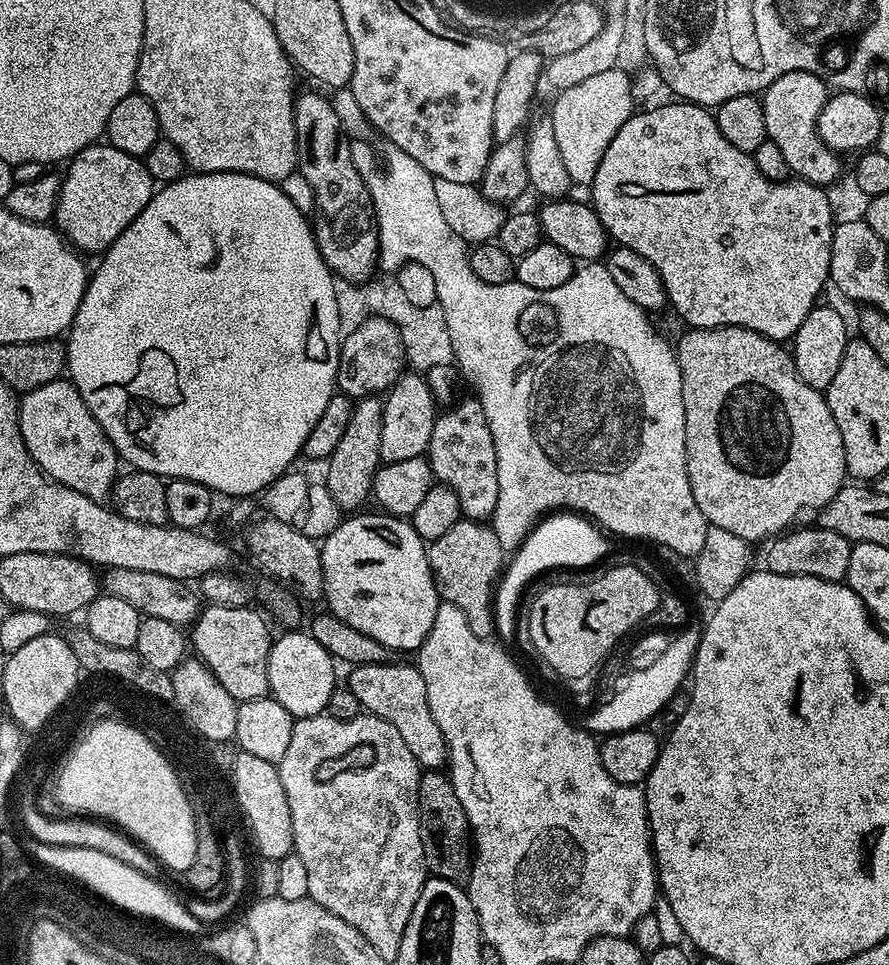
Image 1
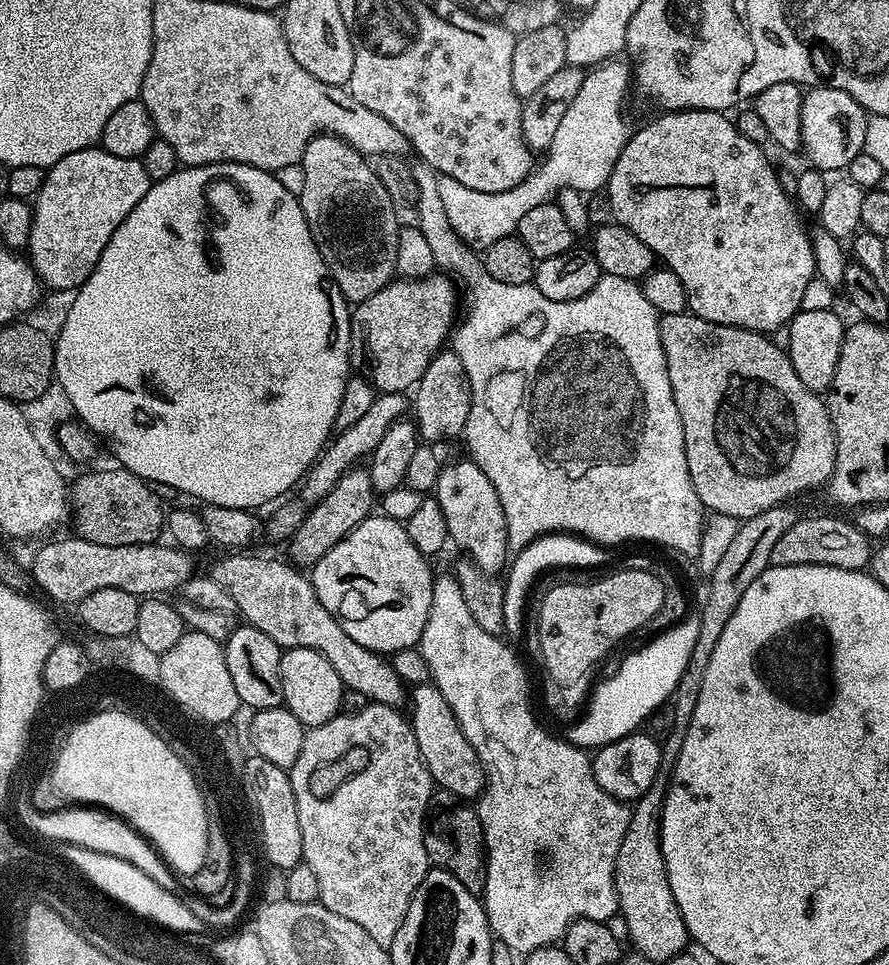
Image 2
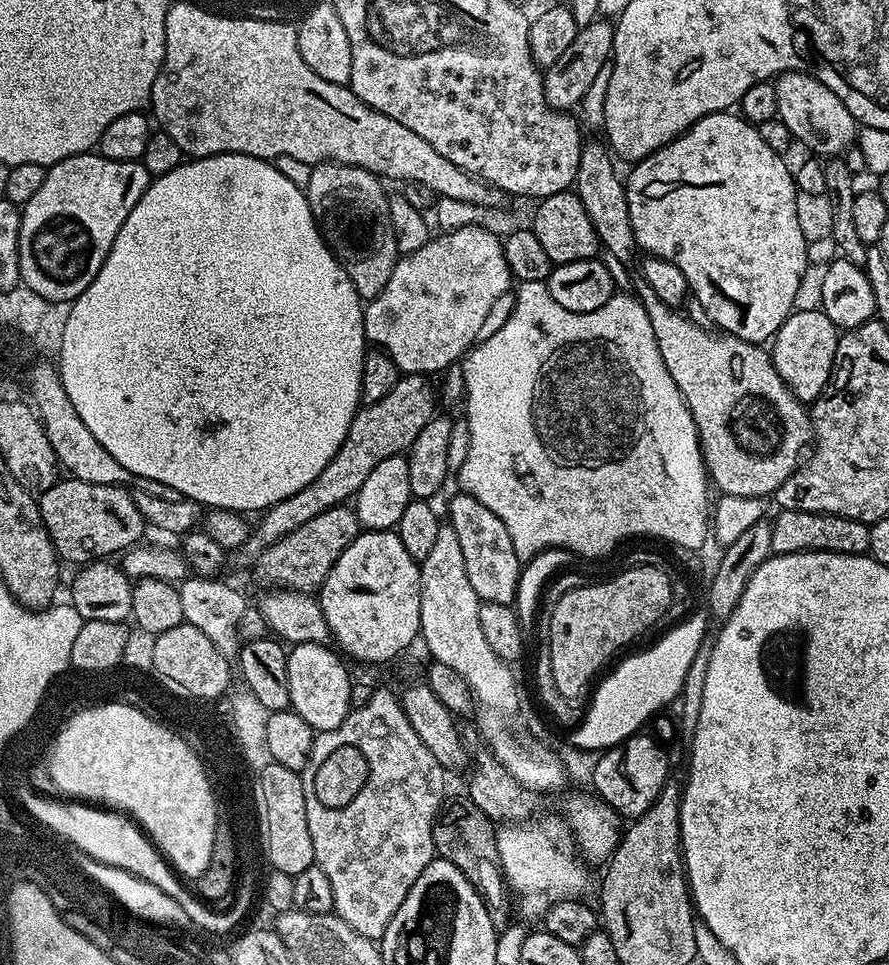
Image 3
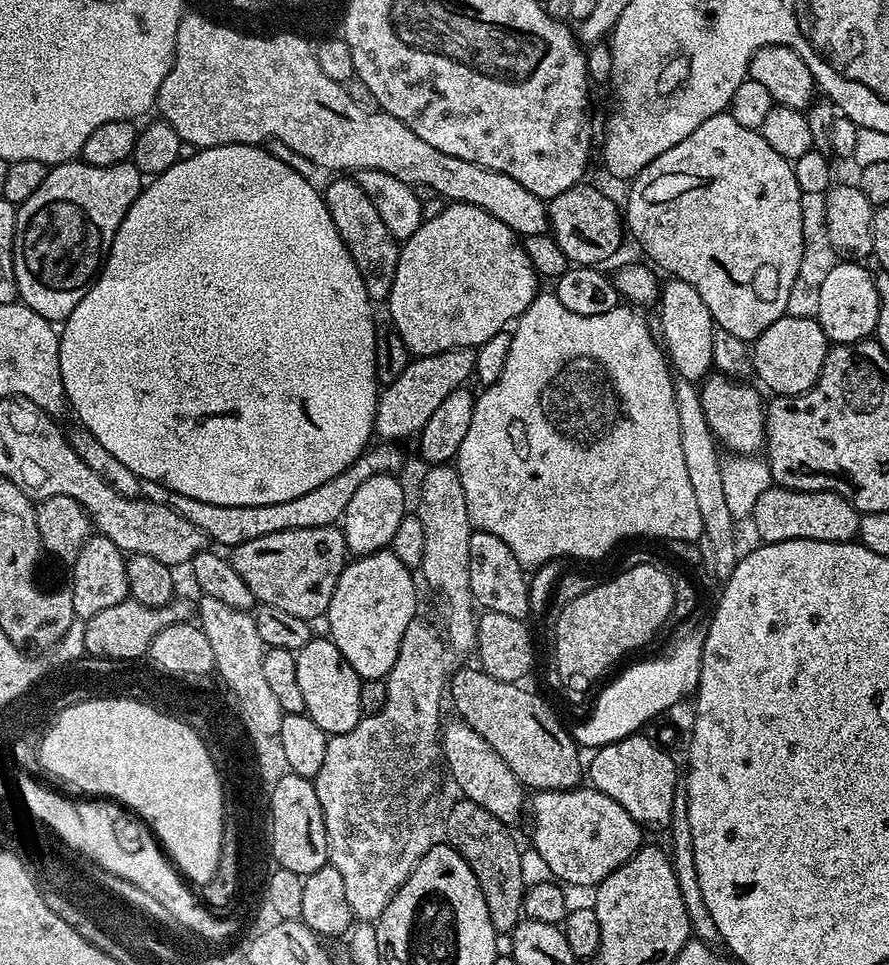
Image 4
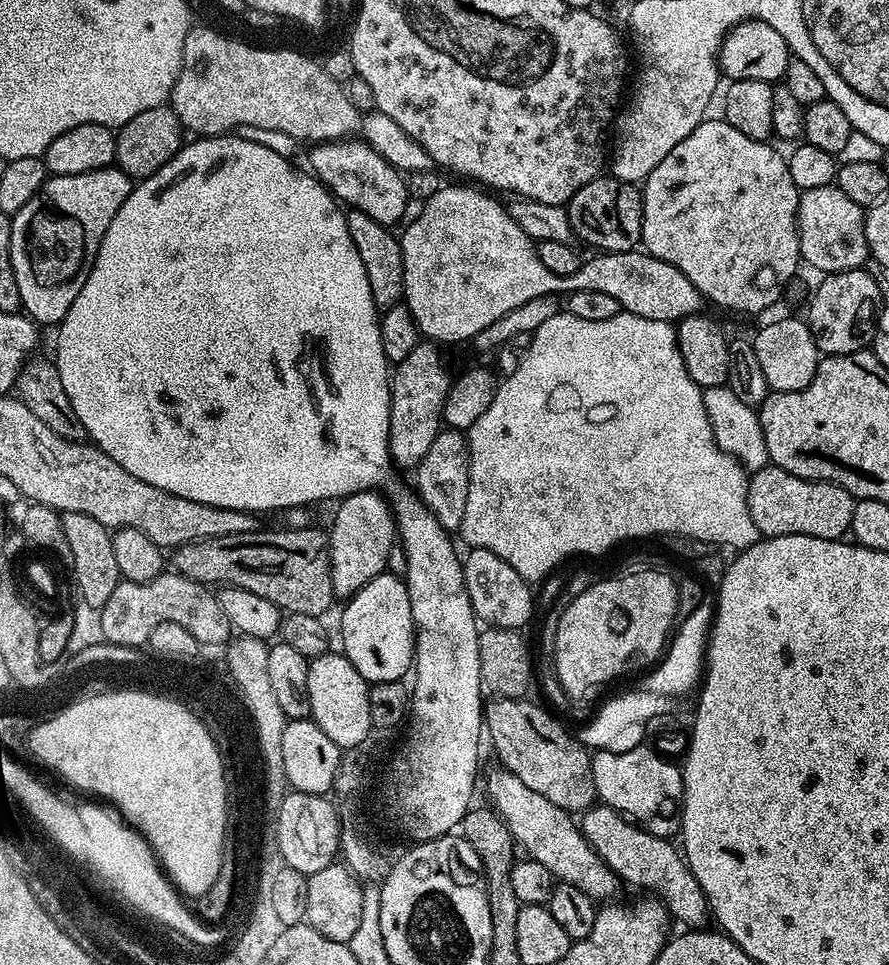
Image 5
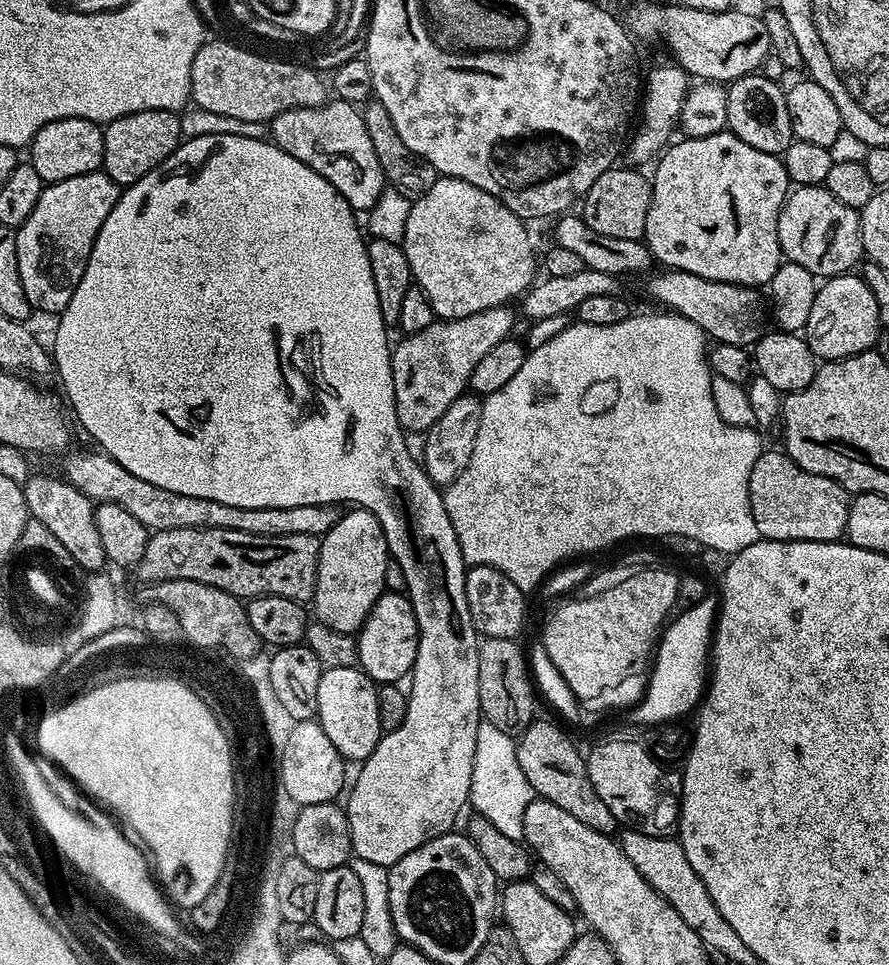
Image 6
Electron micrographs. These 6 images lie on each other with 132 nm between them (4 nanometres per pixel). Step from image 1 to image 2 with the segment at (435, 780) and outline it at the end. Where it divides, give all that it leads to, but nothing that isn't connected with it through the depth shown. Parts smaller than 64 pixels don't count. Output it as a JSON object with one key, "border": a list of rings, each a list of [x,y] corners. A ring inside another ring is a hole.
{"border":[[[448,803],[452,804],[438,809],[437,812],[435,809],[427,817],[424,826],[426,854],[435,867],[443,868],[454,878],[458,878],[458,882],[462,882],[462,886],[466,886],[466,890],[470,890],[470,894],[479,897],[484,891],[484,883],[486,882],[486,870],[484,869],[486,853],[482,822],[471,803]]]}

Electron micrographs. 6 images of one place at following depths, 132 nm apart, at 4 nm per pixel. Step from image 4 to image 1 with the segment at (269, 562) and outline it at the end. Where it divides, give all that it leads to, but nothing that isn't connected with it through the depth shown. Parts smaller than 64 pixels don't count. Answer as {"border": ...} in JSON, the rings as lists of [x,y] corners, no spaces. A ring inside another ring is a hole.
{"border":[[[379,395],[357,399],[352,405],[350,422],[334,454],[328,457],[329,476],[326,479],[327,495],[342,510],[360,510],[364,503],[369,503],[372,495],[372,478],[380,467],[380,439],[382,438],[382,418],[384,402]]]}

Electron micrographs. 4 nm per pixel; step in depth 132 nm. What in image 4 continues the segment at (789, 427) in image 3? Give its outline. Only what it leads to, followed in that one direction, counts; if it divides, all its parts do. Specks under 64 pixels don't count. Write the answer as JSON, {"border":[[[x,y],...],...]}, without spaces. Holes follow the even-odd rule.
{"border":[[[712,374],[699,385],[702,410],[712,435],[732,454],[756,454],[765,447],[764,414],[765,401],[751,388],[751,383],[731,380],[729,376]]]}

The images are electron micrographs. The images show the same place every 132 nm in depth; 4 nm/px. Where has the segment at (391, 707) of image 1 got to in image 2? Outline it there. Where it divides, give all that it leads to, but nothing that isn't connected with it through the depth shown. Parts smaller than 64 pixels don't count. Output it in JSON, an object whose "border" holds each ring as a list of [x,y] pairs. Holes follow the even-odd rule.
{"border":[[[431,682],[415,685],[411,689],[407,708],[407,719],[412,725],[412,733],[418,742],[424,764],[428,767],[428,773],[432,776],[433,785],[437,789],[445,788],[452,795],[449,797],[464,802],[475,801],[484,791],[484,767],[474,746],[470,746],[466,734],[462,734],[462,726],[458,726],[458,718],[454,718],[450,702],[442,698],[442,690],[438,690]]]}

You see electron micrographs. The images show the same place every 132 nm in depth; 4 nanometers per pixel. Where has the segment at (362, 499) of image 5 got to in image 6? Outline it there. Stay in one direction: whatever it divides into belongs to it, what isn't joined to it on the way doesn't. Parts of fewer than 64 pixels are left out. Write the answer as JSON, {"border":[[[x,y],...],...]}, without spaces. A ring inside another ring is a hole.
{"border":[[[353,507],[348,511],[321,539],[316,592],[310,604],[316,607],[315,619],[319,623],[330,626],[330,630],[356,634],[366,622],[374,602],[386,591],[384,579],[390,557],[386,534],[382,534],[378,518],[365,508]]]}

